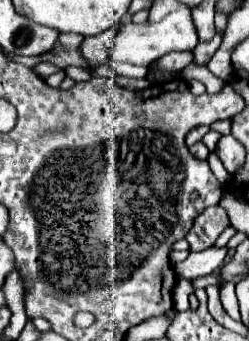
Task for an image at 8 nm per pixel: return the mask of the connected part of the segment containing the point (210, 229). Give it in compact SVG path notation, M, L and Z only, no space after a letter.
M213 206L209 210L205 210L193 224L193 228L189 230L189 234L185 236L189 240L191 250L205 250L211 248L217 240L217 236L229 226L229 218L227 212L221 206Z

